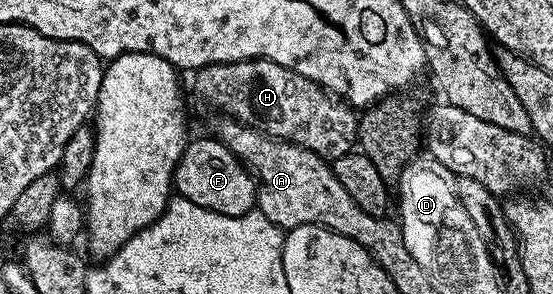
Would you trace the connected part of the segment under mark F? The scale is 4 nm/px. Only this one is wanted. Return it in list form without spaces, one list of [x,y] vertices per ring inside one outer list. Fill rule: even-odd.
[[[209,137],[209,139],[193,138],[188,146],[184,148],[182,157],[176,166],[174,191],[179,198],[189,199],[195,205],[200,205],[204,209],[214,210],[230,217],[238,217],[239,215],[246,214],[247,211],[251,211],[256,207],[256,180],[236,160],[234,153],[230,153],[228,146],[215,137]]]

